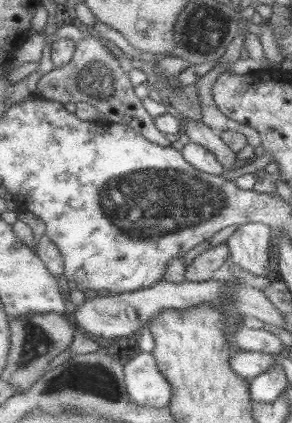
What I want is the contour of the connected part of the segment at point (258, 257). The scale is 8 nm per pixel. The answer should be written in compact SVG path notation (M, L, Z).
M244 223L236 226L226 243L229 261L253 275L265 277L267 245L274 241L271 229L263 224Z

